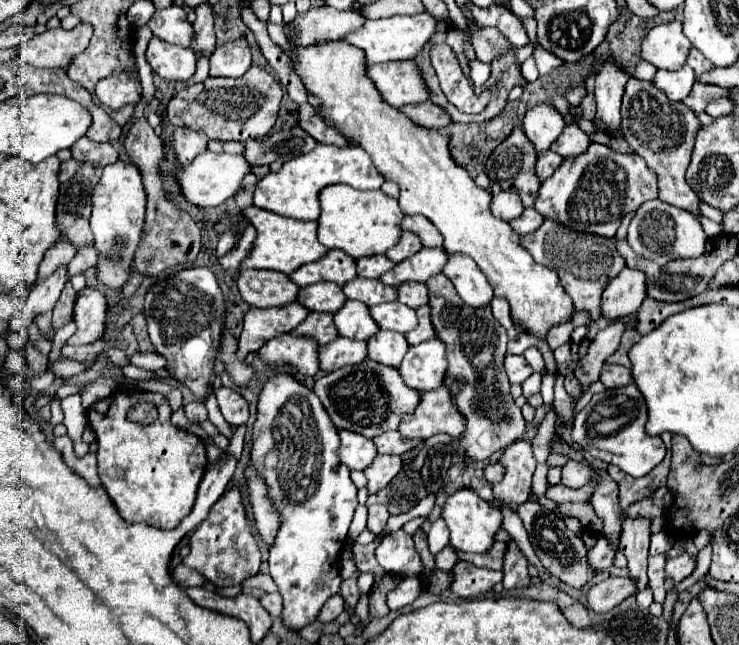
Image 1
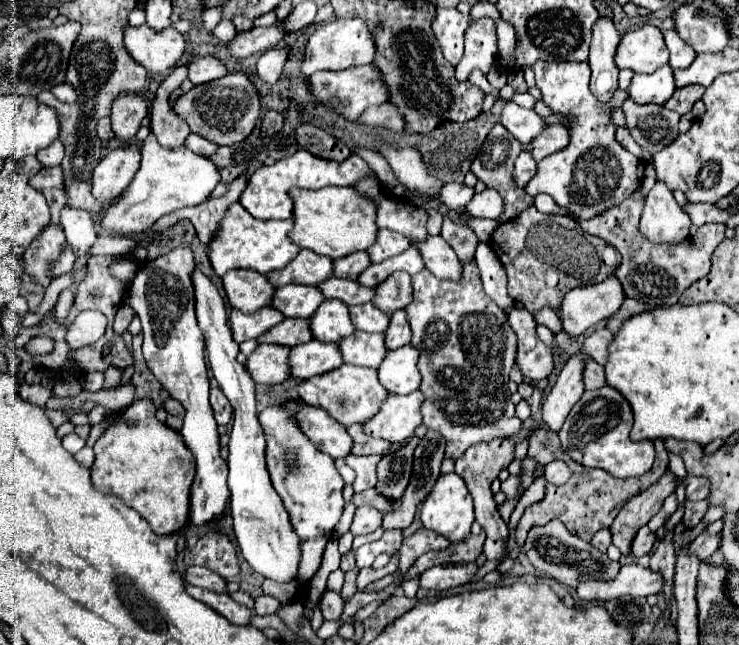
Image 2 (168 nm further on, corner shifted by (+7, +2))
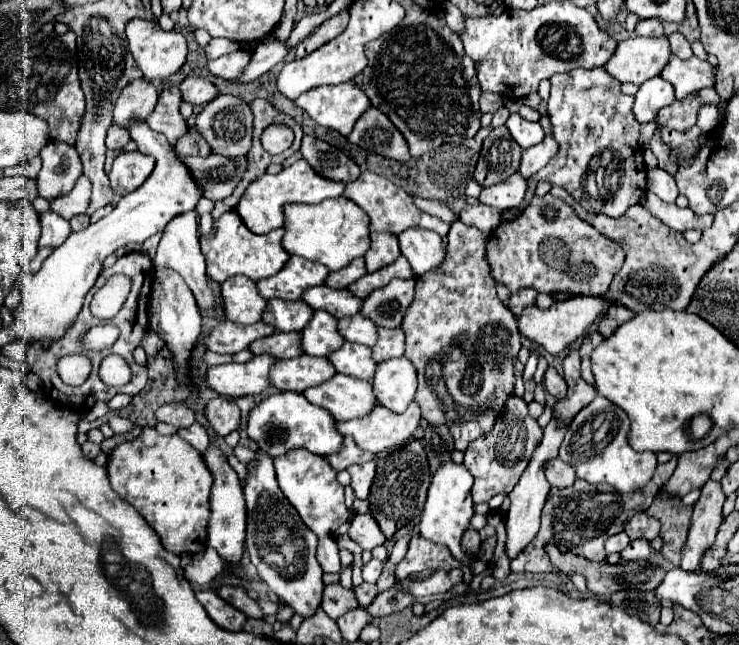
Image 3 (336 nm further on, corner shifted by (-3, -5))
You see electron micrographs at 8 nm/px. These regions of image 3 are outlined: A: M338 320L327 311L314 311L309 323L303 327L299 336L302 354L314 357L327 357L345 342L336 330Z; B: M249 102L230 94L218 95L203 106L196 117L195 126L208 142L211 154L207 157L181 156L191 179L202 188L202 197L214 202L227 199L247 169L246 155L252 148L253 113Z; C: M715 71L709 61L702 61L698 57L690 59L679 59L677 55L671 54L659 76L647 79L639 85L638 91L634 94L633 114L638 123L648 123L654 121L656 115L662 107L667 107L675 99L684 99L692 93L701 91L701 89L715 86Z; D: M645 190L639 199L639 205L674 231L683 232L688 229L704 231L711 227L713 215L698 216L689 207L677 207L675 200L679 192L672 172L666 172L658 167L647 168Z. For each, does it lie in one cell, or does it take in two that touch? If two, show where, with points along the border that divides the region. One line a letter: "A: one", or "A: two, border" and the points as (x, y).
A: one
B: two, border (211, 154), (222, 154), (229, 158), (245, 156)
C: two, border (658, 76), (670, 84), (675, 98)
D: two, border (646, 191), (650, 191), (666, 202), (674, 203)

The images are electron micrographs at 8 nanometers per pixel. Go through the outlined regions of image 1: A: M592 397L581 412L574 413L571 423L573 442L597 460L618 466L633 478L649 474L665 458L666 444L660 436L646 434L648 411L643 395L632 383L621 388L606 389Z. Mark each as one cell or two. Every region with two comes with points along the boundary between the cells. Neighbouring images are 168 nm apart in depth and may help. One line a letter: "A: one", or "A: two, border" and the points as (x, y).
A: one

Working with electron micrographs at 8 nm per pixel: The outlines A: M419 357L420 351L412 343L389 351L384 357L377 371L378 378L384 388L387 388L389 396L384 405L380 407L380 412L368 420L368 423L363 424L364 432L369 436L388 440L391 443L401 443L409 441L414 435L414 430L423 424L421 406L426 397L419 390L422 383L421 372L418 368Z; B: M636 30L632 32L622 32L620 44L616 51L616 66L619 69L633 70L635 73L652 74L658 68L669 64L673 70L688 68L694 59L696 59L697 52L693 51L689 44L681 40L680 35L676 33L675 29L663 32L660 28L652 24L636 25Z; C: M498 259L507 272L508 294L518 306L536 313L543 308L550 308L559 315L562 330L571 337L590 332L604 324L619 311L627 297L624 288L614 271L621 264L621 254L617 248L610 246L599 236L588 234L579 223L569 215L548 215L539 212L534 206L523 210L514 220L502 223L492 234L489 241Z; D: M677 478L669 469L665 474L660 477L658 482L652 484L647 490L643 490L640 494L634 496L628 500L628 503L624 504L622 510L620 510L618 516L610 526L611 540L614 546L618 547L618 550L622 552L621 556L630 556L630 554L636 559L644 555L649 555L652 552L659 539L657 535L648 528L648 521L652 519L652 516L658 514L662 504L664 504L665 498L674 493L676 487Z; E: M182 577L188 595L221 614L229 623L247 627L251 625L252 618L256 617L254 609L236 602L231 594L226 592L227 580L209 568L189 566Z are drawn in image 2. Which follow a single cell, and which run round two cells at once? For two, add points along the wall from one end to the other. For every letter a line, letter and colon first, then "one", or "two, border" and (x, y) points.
A: two, border (418, 390), (416, 389), (404, 394), (393, 393), (389, 395)
B: two, border (663, 33), (667, 48), (669, 63)
C: two, border (613, 274), (598, 282), (571, 289), (563, 297), (559, 314)
D: two, border (646, 525), (642, 525), (637, 530), (631, 541), (632, 554)
E: two, border (185, 583), (211, 591), (226, 593)

